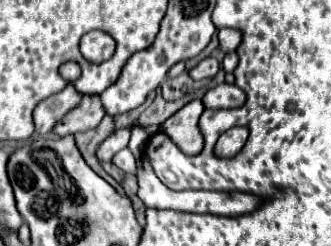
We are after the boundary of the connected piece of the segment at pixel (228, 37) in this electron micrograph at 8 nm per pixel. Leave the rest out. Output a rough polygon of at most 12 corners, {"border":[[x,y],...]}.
{"border":[[220,29],[218,39],[224,53],[240,47],[240,31]]}

